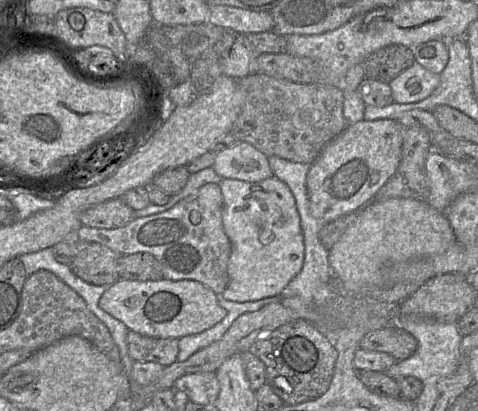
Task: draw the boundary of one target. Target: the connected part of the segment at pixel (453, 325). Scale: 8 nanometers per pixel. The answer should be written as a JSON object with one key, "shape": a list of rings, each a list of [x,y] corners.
{"shape":[[[424,317],[397,318],[395,326],[399,326],[411,333],[417,340],[416,351],[408,358],[396,362],[386,373],[389,377],[412,376],[421,382],[431,377],[447,377],[452,375],[461,360],[462,335],[456,322],[446,323]]]}

